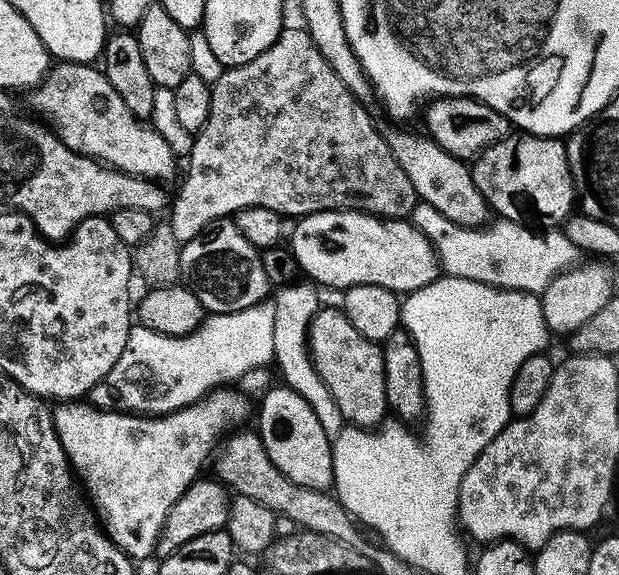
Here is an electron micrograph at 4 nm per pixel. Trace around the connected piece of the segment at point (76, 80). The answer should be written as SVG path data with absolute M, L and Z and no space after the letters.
M58 61L27 96L30 108L42 114L57 137L77 154L95 158L137 178L162 180L176 172L179 155L152 125L134 116L119 92L111 88L104 69L87 62Z

